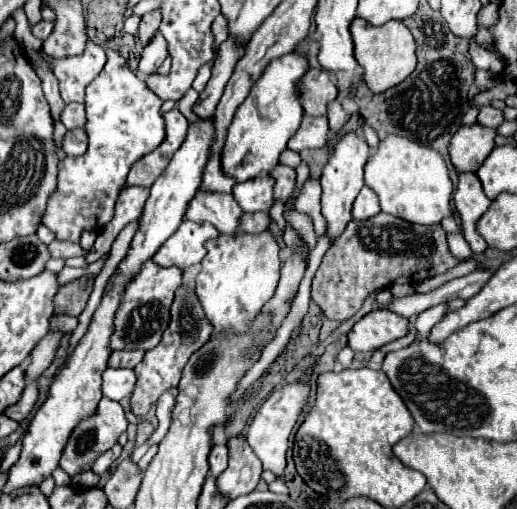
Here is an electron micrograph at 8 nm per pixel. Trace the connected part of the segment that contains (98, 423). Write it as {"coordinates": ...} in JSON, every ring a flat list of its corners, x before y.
{"coordinates":[[102,397,102,401,98,403,98,409,94,415,90,415,88,419,84,419,76,429,74,433,70,435,70,443,66,445,66,451,62,453,62,459,60,459,60,467,70,475,78,475,82,471,90,471,92,469,92,463,104,453,108,451,120,437,120,433,124,433,128,427,128,421,124,417,124,411,120,407,118,401,112,401,112,399,106,399]]}

